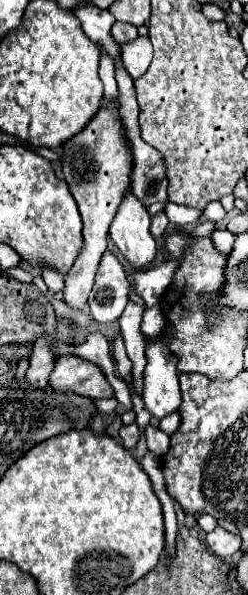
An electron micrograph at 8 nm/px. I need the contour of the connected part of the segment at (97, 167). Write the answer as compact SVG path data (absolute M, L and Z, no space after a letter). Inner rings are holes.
M102 100L102 108L92 118L92 122L70 142L62 146L62 172L64 180L70 186L72 196L78 202L82 214L82 236L84 246L78 252L72 268L64 276L64 300L72 308L84 308L88 302L88 294L94 284L94 274L98 270L98 262L106 252L106 238L110 222L124 198L124 192L130 186L130 170L132 170L132 154L130 144L124 136L124 128L118 116L118 106Z

